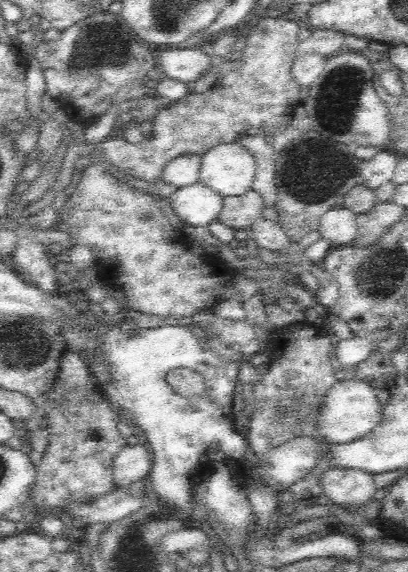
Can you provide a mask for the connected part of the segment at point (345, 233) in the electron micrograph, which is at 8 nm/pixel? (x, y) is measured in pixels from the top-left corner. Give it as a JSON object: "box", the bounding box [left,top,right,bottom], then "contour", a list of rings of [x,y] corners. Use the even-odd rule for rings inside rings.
{"box":[319,209,357,247],"contour":[[[331,209],[321,215],[319,227],[321,237],[327,239],[331,245],[347,247],[353,245],[353,237],[357,235],[357,213],[349,209]],[[341,243],[341,245],[339,245]]]}

